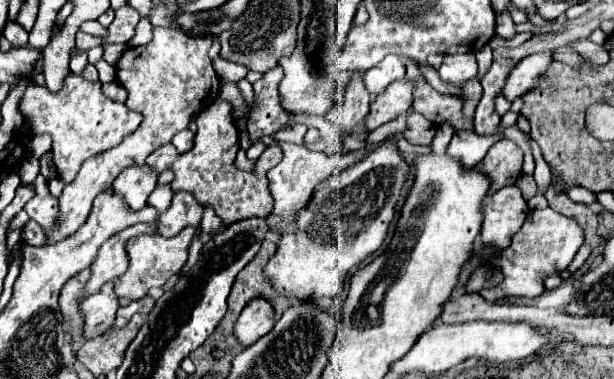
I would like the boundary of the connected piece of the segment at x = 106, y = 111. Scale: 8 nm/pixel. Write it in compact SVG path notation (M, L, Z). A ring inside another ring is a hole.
M70 73L64 81L62 91L50 93L46 87L30 85L24 93L24 99L20 101L22 115L32 121L32 133L52 135L52 151L54 151L54 163L58 169L58 177L64 183L72 183L78 175L82 163L92 155L106 151L108 147L116 145L124 135L136 131L136 127L142 121L142 115L136 111L130 111L124 103L114 103L108 97L102 95L100 83L86 81L82 75Z

